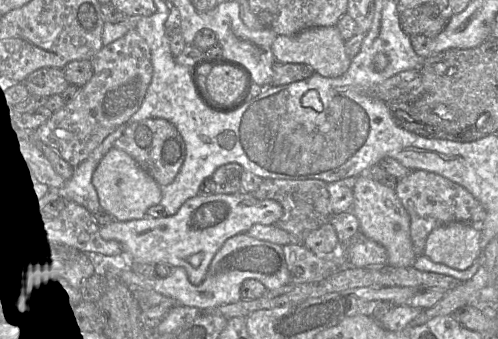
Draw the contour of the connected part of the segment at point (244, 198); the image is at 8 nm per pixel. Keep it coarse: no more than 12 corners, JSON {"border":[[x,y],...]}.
{"border":[[196,195],[173,216],[111,221],[132,263],[185,269],[199,285],[227,239],[275,224],[277,201]]}

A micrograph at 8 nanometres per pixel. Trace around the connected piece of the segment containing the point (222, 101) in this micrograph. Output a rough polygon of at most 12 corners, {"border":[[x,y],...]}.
{"border":[[212,66],[205,94],[219,105],[235,101],[245,85],[232,66]]}

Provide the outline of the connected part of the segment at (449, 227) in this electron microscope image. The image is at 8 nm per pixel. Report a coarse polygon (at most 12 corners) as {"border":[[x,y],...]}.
{"border":[[478,225],[433,229],[423,254],[466,270],[481,255]]}

